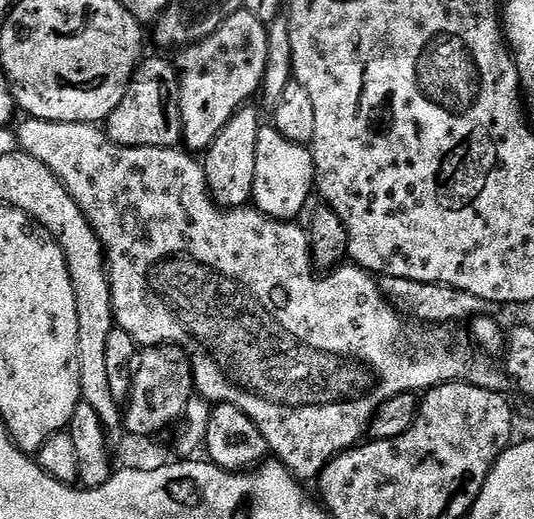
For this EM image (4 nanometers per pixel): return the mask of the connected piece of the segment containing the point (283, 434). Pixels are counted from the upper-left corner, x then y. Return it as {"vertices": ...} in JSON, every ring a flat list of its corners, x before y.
{"vertices":[[27,117,20,123,18,148,22,150,22,152,29,154,33,159,37,159,43,163,45,167,49,167,49,171,53,171,53,175,57,175,57,179,66,187,71,198,77,203,77,207,81,207,81,211,85,214,85,216,87,216,91,226,94,227,95,234,97,234,99,242,103,245,105,260,109,266,109,276,111,278,111,302,113,303,113,311,115,312,116,326,126,331,126,333,135,341,136,346,139,347,178,347,184,351,191,351,191,348,196,345,196,347,204,353,203,361,201,358,197,357,197,355,191,357,191,367,195,375,195,387,198,396,203,396,205,400,211,401,210,403,232,405,241,411,245,411,245,415,249,415,249,419,253,419,253,423,257,427,257,431,265,439,268,450,274,454,277,460,281,462,281,464,284,465,294,477,298,477,300,482,314,482,316,478,318,478,320,471,322,471,323,468,327,466,327,464,329,464,335,456,337,456,337,454,344,453,347,449,353,449,356,445,360,444,360,442,364,440,365,434,368,432,371,419,379,410,381,403,385,403,389,399,393,399,393,395,397,395,398,393,419,393,420,391,433,389,437,385,446,385,449,381,465,381,468,385,485,387,494,393,503,393,504,390,508,388,509,382,506,372,504,372,500,366,498,369,498,367,491,362,494,360,492,360,490,356,487,356,481,351,476,351,470,344,468,344,469,346,458,345,458,343,455,342,454,335,450,333,452,331,450,328,428,327,422,323,412,323,410,320,405,319,403,314,397,312,396,309,391,306,390,301,388,301,387,298,379,292,379,281,376,280,372,274,368,273,366,269,361,269,354,263,344,263,340,265,337,270,339,281,322,281,322,279,319,278,322,276,320,276,317,272,314,261,311,260,311,243,302,224,299,226,299,223,278,221,272,217,266,217,264,213,259,212,259,210,254,207,244,207,241,209,219,208,216,201,211,198,211,192,207,186,205,171,203,170,202,164,200,164,198,160,194,161,194,159,191,158,194,156,192,156,190,152,184,151,182,148,176,147,174,149,162,149,161,147,125,147,124,145,113,143,113,139,109,139,106,132,104,132,98,124,57,123,56,121,42,121,36,117]]}

